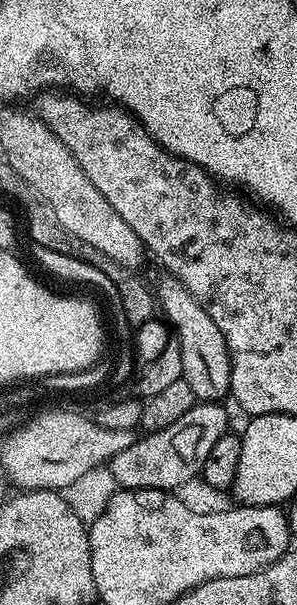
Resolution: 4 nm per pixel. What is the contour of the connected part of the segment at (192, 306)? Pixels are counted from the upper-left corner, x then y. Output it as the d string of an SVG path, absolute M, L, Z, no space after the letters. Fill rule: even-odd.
M162 276L156 286L156 306L166 313L168 321L174 325L173 337L180 344L180 361L184 364L182 379L192 388L198 402L221 403L230 393L230 353L224 340L224 332L216 328L216 320L180 284L180 280Z

